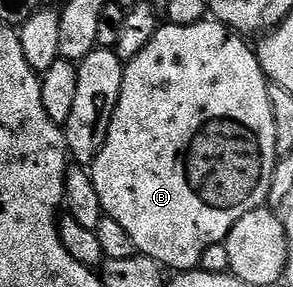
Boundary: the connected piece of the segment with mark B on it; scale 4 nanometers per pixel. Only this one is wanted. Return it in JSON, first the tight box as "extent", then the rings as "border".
{"extent":[90,19,277,270],"border":[[[204,19],[192,25],[160,24],[153,39],[149,39],[145,51],[126,62],[121,95],[113,119],[109,123],[105,147],[101,147],[95,164],[90,166],[93,187],[97,187],[97,196],[101,198],[104,214],[121,223],[121,228],[133,239],[136,254],[153,259],[158,265],[163,266],[164,270],[199,268],[201,255],[205,255],[209,247],[224,244],[237,219],[241,219],[241,215],[249,215],[249,211],[260,208],[271,196],[271,180],[277,160],[277,123],[273,123],[273,107],[269,107],[267,90],[269,82],[259,65],[256,50],[252,46],[250,49],[243,41],[246,40],[240,34],[214,19]]]}

